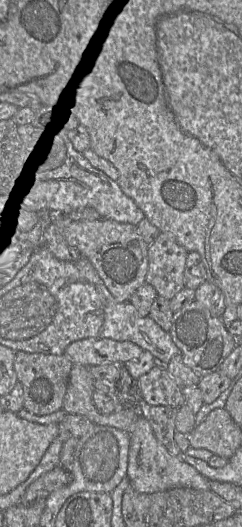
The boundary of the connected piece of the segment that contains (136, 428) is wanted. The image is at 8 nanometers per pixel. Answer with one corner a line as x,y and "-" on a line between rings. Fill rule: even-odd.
139,416
132,425
128,454
127,477
130,485
140,493
156,493
172,488
188,487
208,491
209,479
201,475
194,467
172,456
157,440
147,419

